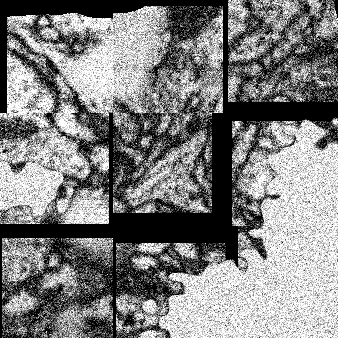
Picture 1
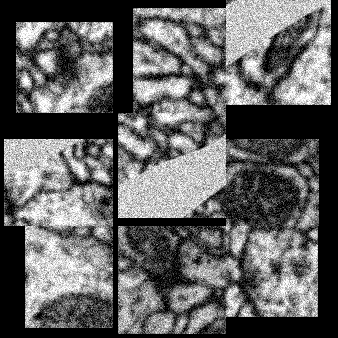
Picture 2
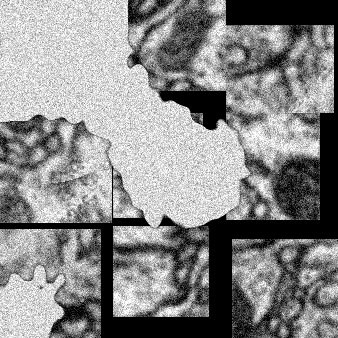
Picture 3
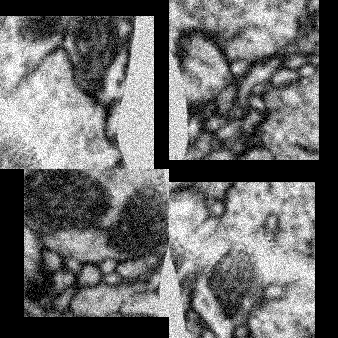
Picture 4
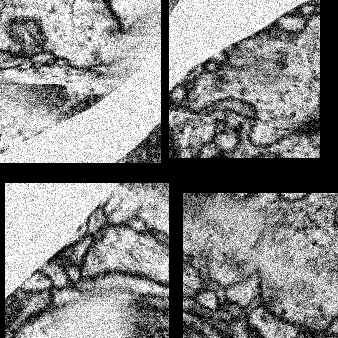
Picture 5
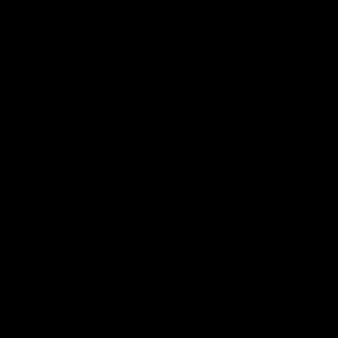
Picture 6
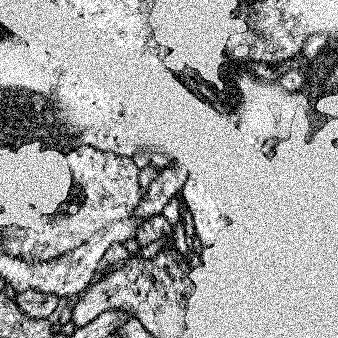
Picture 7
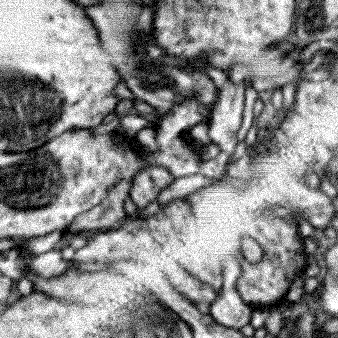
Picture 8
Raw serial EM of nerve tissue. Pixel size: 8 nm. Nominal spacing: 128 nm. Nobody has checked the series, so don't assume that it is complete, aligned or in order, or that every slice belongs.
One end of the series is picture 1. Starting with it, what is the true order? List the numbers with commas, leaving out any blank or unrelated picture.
1, 7, 8, 2, 4, 5, 3

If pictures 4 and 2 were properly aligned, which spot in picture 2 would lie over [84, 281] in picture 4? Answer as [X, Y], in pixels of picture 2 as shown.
[173, 42]

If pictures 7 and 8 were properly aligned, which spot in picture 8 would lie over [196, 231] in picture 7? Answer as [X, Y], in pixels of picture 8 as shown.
[219, 173]

